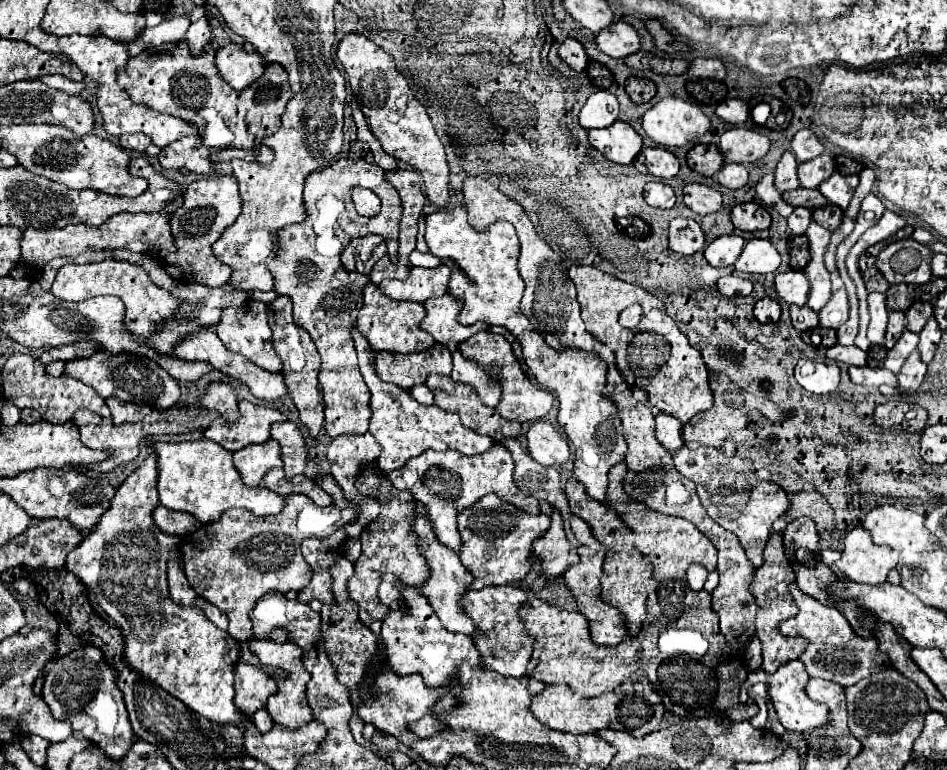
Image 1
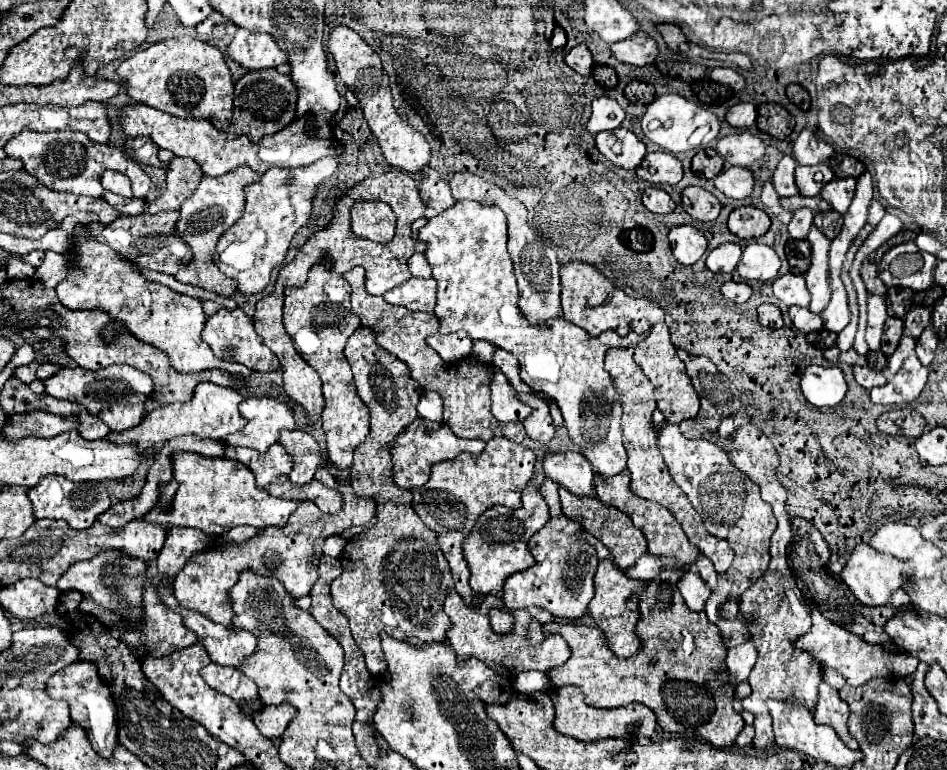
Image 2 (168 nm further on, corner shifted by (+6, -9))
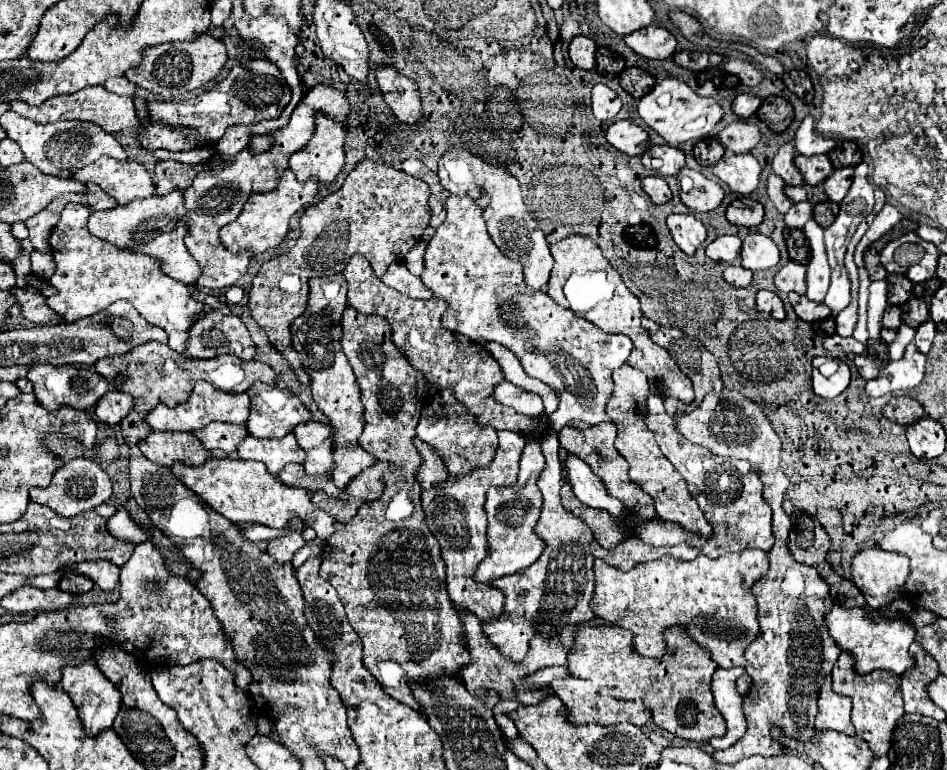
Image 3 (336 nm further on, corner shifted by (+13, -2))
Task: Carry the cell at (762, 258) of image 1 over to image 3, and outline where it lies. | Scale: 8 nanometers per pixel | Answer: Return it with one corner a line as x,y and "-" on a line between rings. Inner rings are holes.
751,231
741,247
741,265
759,271
759,269
771,269
779,263
779,249
777,245
763,233

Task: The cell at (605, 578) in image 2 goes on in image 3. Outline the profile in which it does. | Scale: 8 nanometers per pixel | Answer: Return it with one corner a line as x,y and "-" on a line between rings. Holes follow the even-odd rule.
743,549
741,553
729,553
717,559
695,557
693,561
681,561
671,555
665,555
655,561
641,563
631,571
619,571
607,565
603,559
595,559
595,595
591,599
591,609
597,617
619,625
623,629
633,631
635,635
635,651
643,657
663,659
665,655
665,631
669,627
683,627
689,637
703,649
711,653
711,659
721,669
745,667
743,653
757,639
759,623
757,623
757,601
751,595
751,587
765,577
769,571
769,557
761,549

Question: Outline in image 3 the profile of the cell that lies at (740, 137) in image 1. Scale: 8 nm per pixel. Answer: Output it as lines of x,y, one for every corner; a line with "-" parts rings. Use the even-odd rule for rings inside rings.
731,123
719,133
721,145
729,153
749,153
761,139
759,127
755,123

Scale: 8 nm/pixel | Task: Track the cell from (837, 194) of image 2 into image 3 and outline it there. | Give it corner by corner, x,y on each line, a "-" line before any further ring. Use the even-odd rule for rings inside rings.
841,167
835,169
825,181
823,181
823,191
827,193
827,197
835,203
841,203
843,197
847,195
849,187
851,187
851,179
853,179
853,167

